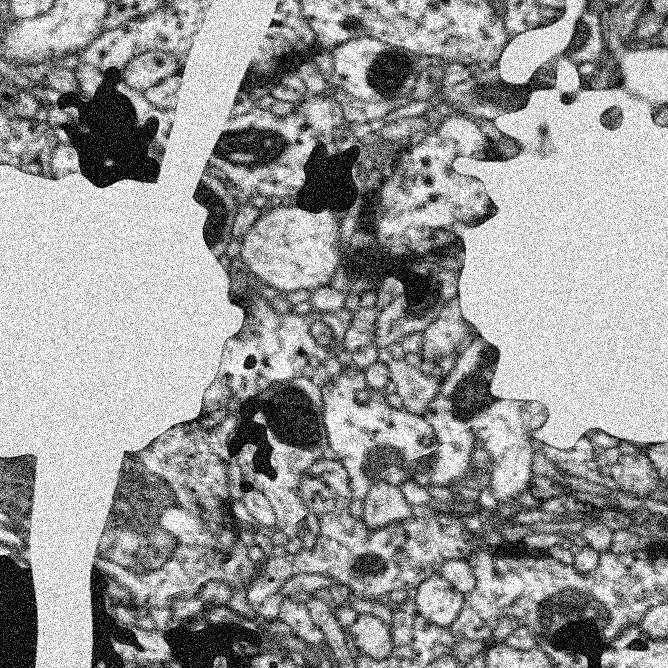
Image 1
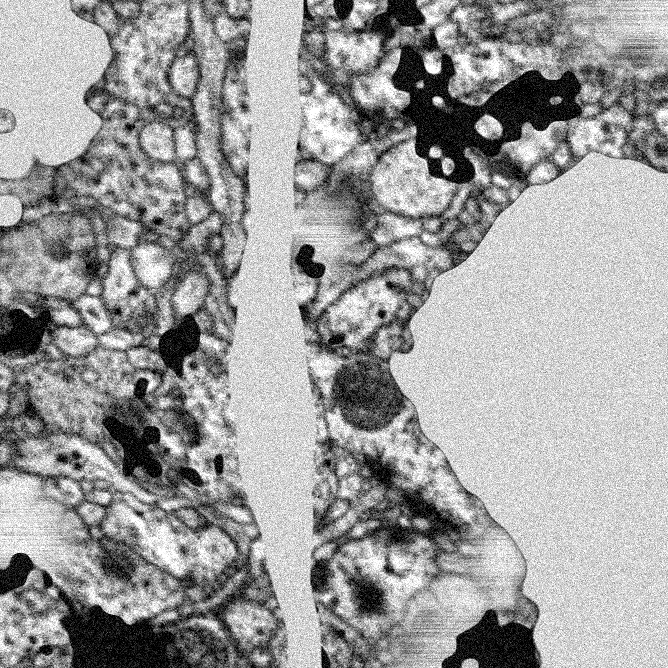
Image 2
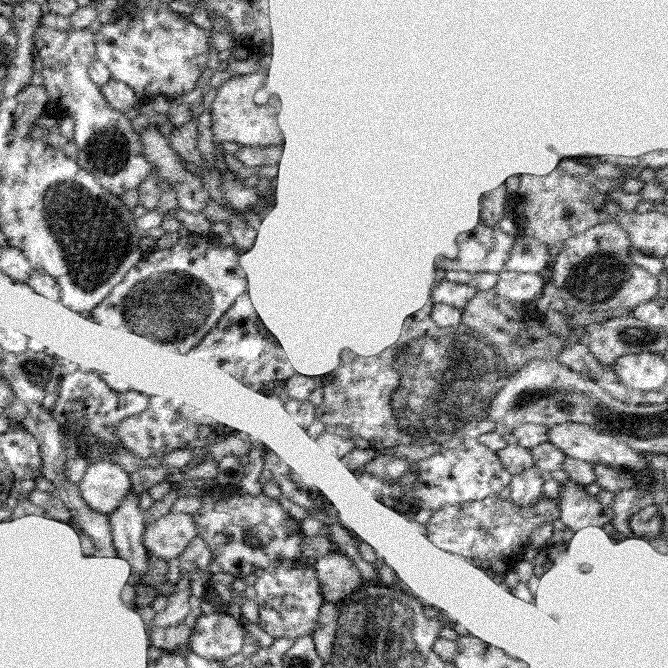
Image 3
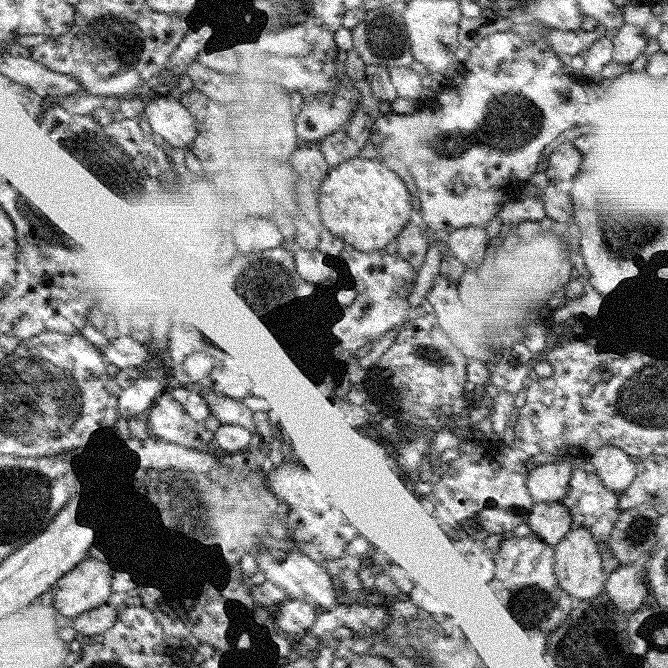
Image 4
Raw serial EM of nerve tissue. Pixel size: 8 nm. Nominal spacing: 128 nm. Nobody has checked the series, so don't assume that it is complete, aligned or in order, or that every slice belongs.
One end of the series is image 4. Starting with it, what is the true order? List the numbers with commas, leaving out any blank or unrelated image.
4, 1, 3, 2

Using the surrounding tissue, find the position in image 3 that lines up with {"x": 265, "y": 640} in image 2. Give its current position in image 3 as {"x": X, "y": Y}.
{"x": 313, "y": 597}

